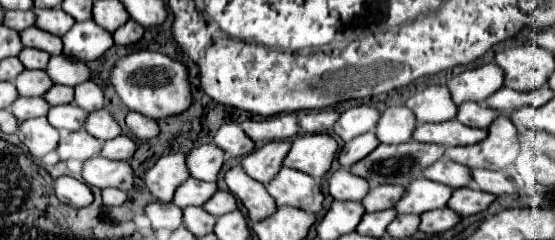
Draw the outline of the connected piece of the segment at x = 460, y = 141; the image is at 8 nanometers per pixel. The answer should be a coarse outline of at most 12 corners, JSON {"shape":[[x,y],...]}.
{"shape":[[458,119],[418,123],[412,139],[422,143],[474,145],[486,129],[472,129]]}

